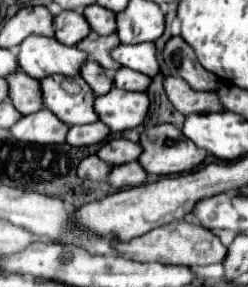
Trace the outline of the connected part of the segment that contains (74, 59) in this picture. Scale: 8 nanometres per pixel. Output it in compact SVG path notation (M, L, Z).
M30 36L20 42L16 60L22 72L40 80L50 74L78 74L80 66L86 60L86 54L74 46L60 44L56 38Z

